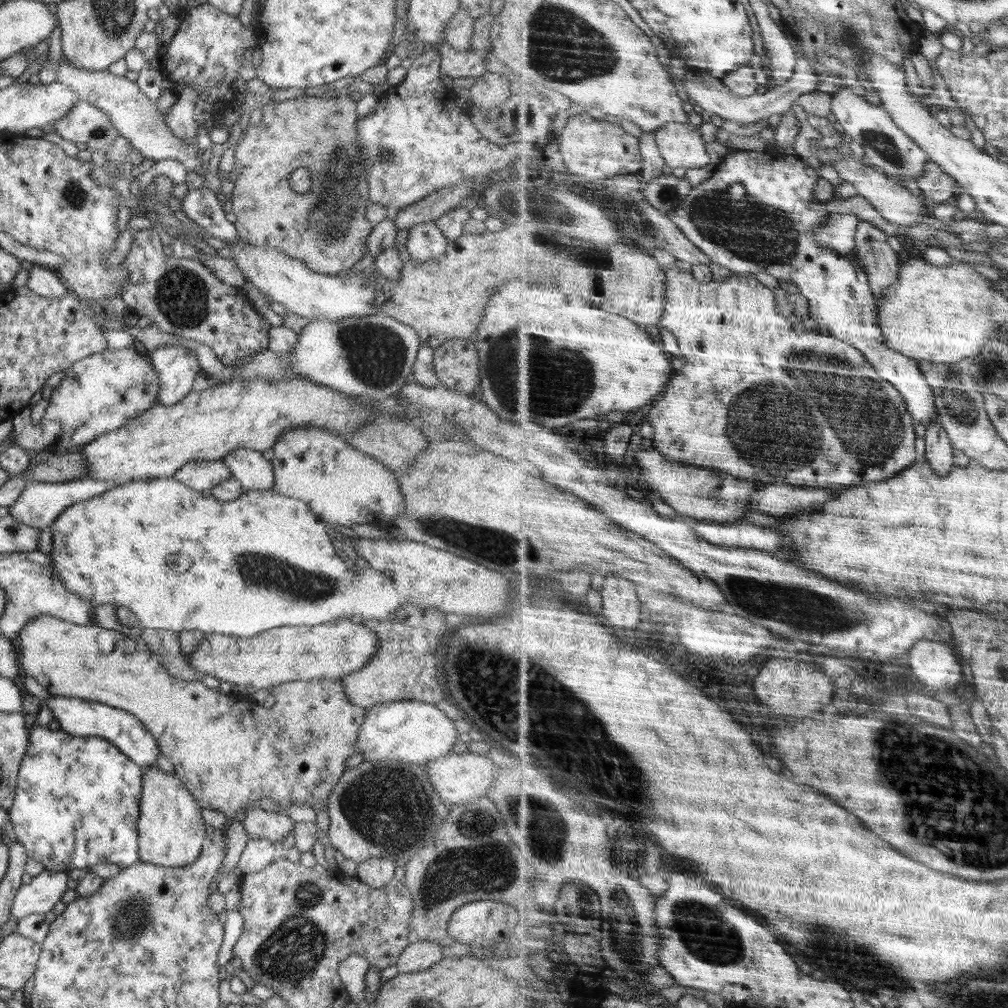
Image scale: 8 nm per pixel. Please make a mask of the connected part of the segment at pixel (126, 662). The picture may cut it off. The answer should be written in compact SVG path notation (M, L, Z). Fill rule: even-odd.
M42 615L29 620L17 634L14 639L17 646L17 659L19 667L24 670L27 676L32 676L40 686L43 686L52 695L65 696L68 698L77 698L82 700L96 701L108 706L119 708L133 714L142 724L152 733L160 752L170 759L174 765L174 775L180 780L184 787L192 794L192 797L199 803L203 809L222 812L227 818L240 819L246 810L256 807L257 803L263 798L272 798L277 804L278 810L286 812L294 804L304 803L313 810L328 810L328 798L334 790L334 786L340 782L342 773L346 767L344 762L355 752L355 742L357 741L360 725L365 717L367 708L356 706L349 703L349 698L345 694L343 684L340 679L314 679L314 680L295 680L288 681L282 685L276 685L272 691L275 696L274 705L270 708L255 701L233 700L230 696L222 693L220 689L210 689L199 680L180 680L170 676L167 668L160 664L156 653L153 653L146 643L140 637L131 637L120 631L106 629L95 624L79 625L64 619L53 616ZM296 740L298 740L298 772L296 772Z

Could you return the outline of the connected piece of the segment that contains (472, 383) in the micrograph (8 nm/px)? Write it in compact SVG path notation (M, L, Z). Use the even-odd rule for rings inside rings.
M454 338L443 342L433 352L433 368L446 388L470 395L480 382L480 364L475 341Z

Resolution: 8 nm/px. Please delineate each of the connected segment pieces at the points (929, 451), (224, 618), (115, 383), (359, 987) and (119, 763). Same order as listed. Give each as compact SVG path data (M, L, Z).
M940 418L927 426L926 458L933 464L937 473L949 475L957 466L955 444Z
M173 477L134 480L66 507L50 526L53 543L48 555L52 561L54 573L58 573L56 576L60 577L61 582L70 592L84 600L89 600L93 606L115 602L118 607L129 608L137 616L142 629L168 629L177 633L181 633L182 630L201 630L206 635L216 633L250 638L258 632L264 632L276 626L316 626L340 617L349 619L356 617L360 620L384 620L391 617L402 604L400 594L394 597L394 582L373 569L357 572L347 570L344 558L332 546L330 532L323 523L321 517L312 512L304 501L281 495L272 489L244 490L236 500L224 502L212 495L203 496L201 491L191 489L174 480Z
M134 348L126 350L104 350L83 360L78 360L72 367L64 371L64 376L53 388L49 399L50 406L45 410L39 425L16 426L9 440L11 444L18 444L31 454L41 451L71 451L79 449L98 436L116 431L132 419L146 412L154 403L159 402L160 379L152 366L150 359L141 356Z
M349 954L343 961L340 961L337 971L340 980L344 983L347 993L352 1002L365 1001L366 992L364 989L364 976L368 972L369 964L361 954Z
M35 724L29 731L29 743L24 758L20 763L16 786L15 800L8 811L8 817L12 824L10 831L16 840L24 848L24 852L32 858L36 858L43 866L52 872L68 873L74 868L91 868L96 864L116 864L123 868L132 866L134 862L141 860L138 848L138 828L140 798L142 798L142 785L144 784L144 770L134 764L119 748L102 737L83 737L68 734L65 730L50 730L47 726Z

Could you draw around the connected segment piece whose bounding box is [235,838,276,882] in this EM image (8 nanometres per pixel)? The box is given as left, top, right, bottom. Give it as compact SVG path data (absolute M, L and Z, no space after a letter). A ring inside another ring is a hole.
M250 838L235 868L237 880L240 882L245 874L264 870L274 860L275 850L275 844L270 840Z

